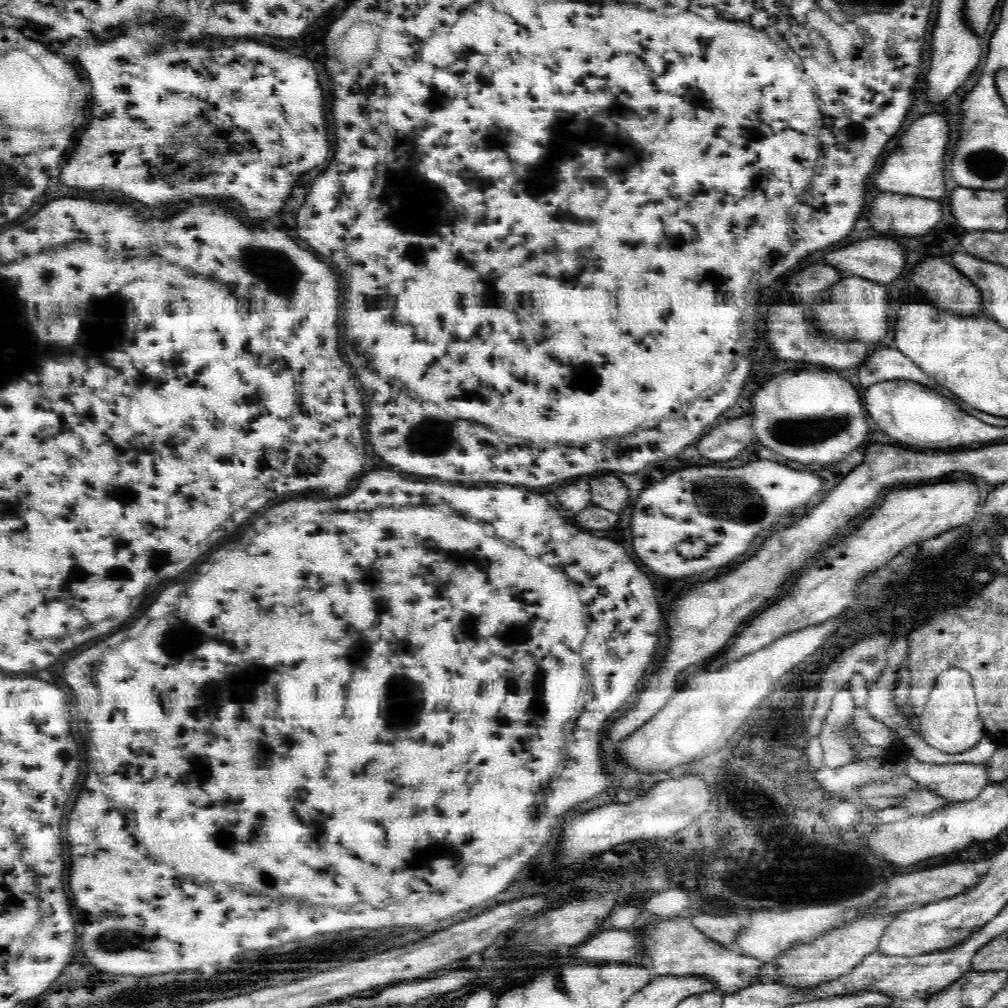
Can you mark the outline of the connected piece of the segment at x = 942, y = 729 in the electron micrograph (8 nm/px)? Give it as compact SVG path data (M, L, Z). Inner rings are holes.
M952 667L941 672L933 686L928 704L917 715L917 719L919 720L919 734L923 741L933 746L935 750L948 754L970 750L986 734L983 722L978 716L972 678L961 668Z

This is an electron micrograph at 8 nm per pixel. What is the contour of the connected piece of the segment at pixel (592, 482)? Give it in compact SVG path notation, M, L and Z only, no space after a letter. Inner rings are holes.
M616 476L590 478L588 486L594 504L612 512L620 512L628 506L628 488Z

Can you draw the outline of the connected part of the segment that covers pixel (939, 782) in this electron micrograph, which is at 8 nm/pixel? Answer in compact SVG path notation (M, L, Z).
M908 755L905 771L924 790L948 799L948 802L966 802L976 798L989 784L986 763L930 764Z

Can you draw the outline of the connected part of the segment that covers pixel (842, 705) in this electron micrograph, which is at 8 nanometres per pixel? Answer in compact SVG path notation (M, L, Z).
M848 687L833 693L819 734L824 766L837 769L854 759L852 746L844 740L844 728L852 724L854 710L853 694Z

